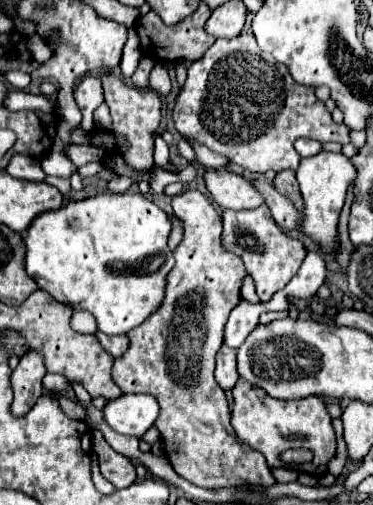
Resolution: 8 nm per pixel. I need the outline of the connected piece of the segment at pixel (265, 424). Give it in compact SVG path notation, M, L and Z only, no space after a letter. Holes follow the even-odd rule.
M239 379L233 387L231 425L243 443L247 443L251 449L265 455L267 465L271 469L279 467L279 453L281 451L305 447L305 449L313 451L313 461L299 465L299 471L321 477L327 473L327 463L335 455L335 449L337 449L337 439L335 439L335 431L331 425L331 415L327 413L327 405L325 405L323 397L303 397L303 399L293 399L293 401L275 399L275 397L267 395L263 389L253 387L245 379ZM313 417L323 417L323 441L321 441L321 435L317 435L319 421ZM321 449L323 449L323 473L317 473L317 451L321 451Z

